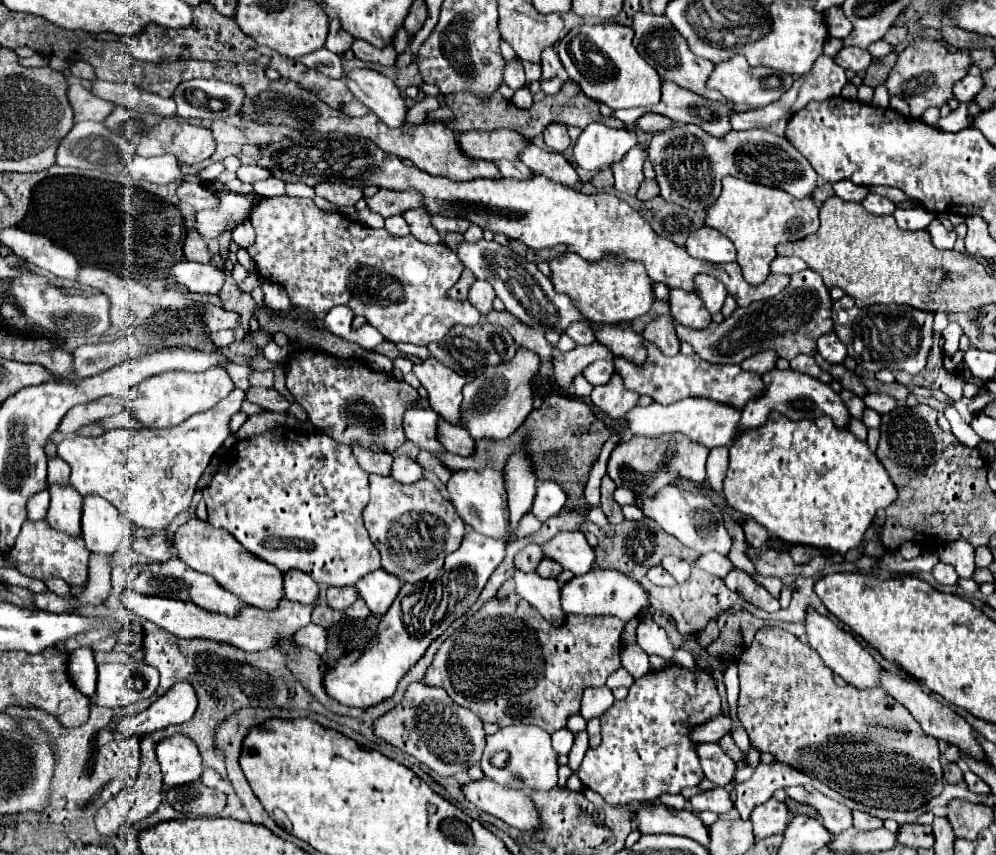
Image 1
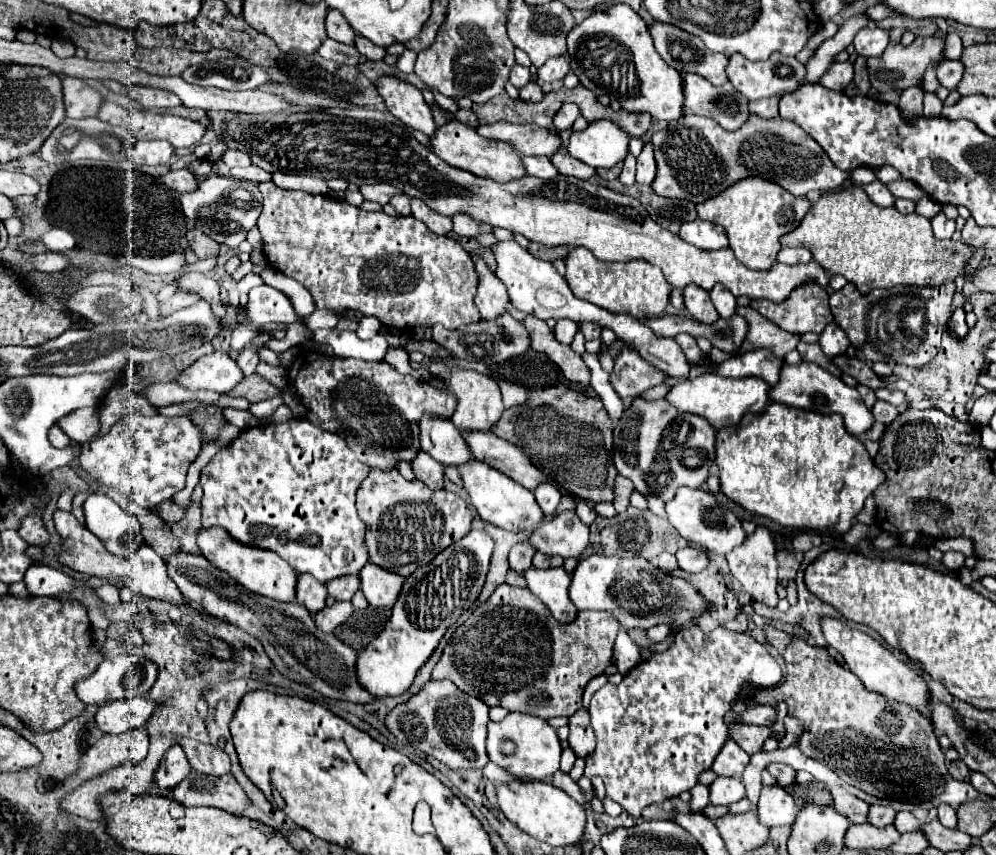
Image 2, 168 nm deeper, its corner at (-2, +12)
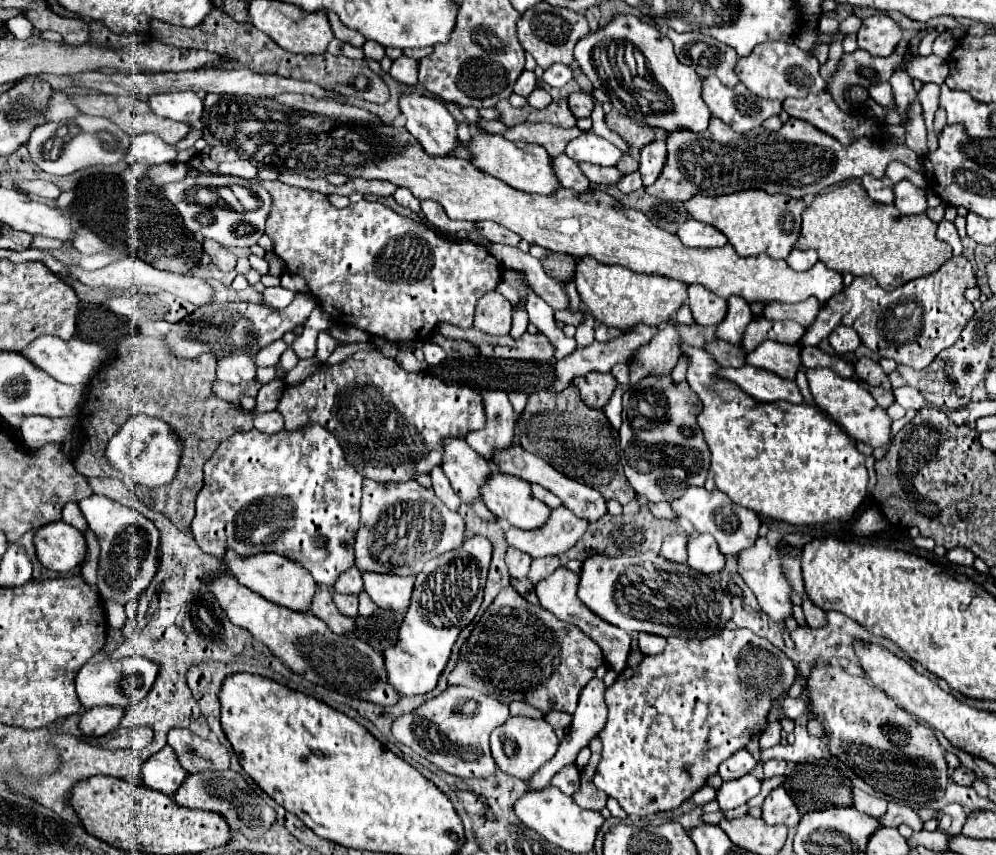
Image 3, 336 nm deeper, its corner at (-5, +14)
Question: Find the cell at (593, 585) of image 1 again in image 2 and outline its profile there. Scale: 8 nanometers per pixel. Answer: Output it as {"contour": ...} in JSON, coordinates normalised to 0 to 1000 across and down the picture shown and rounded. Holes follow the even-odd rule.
{"contour":[[[597,647],[583,654],[575,668],[571,698],[581,715],[597,712],[617,719],[626,736],[652,736],[660,729],[668,729],[680,738],[700,729],[700,722],[712,715],[710,703],[692,680],[666,670],[646,651],[626,654]]]}

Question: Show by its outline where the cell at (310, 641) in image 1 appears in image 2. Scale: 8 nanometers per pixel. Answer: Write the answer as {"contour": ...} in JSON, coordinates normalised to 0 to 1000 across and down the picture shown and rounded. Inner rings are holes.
{"contour":[[[338,703],[332,710],[326,710],[324,715],[320,715],[316,719],[316,731],[326,738],[326,740],[334,740],[334,736],[342,729],[346,729],[350,724],[350,719],[354,717],[354,708],[350,703]]]}

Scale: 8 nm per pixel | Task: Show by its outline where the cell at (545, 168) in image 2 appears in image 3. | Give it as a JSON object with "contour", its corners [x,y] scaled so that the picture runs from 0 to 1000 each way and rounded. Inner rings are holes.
{"contour":[[[566,179],[560,184],[554,184],[554,198],[556,198],[560,214],[564,219],[572,219],[578,223],[588,223],[592,219],[592,212],[584,205],[580,193],[572,184],[568,184]]]}

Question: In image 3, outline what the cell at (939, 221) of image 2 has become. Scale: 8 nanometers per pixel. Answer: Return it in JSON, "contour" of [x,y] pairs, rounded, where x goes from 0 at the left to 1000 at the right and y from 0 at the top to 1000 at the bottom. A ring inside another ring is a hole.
{"contour":[[[946,256],[942,261],[942,277],[944,277],[944,282],[950,282],[952,287],[956,287],[958,298],[964,298],[966,296],[966,284],[964,284],[964,277],[962,277],[962,270],[960,270],[958,261]]]}

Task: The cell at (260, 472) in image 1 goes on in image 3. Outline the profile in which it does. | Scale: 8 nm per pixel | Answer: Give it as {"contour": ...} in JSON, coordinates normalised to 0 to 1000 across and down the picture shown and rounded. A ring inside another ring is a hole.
{"contour":[[[319,495],[301,502],[267,509],[259,502],[235,506],[217,525],[205,544],[205,570],[197,584],[193,626],[203,644],[223,654],[227,642],[249,651],[275,644],[303,661],[319,684],[333,687],[337,677],[355,663],[355,628],[359,623],[363,556],[347,539],[339,513]]]}

